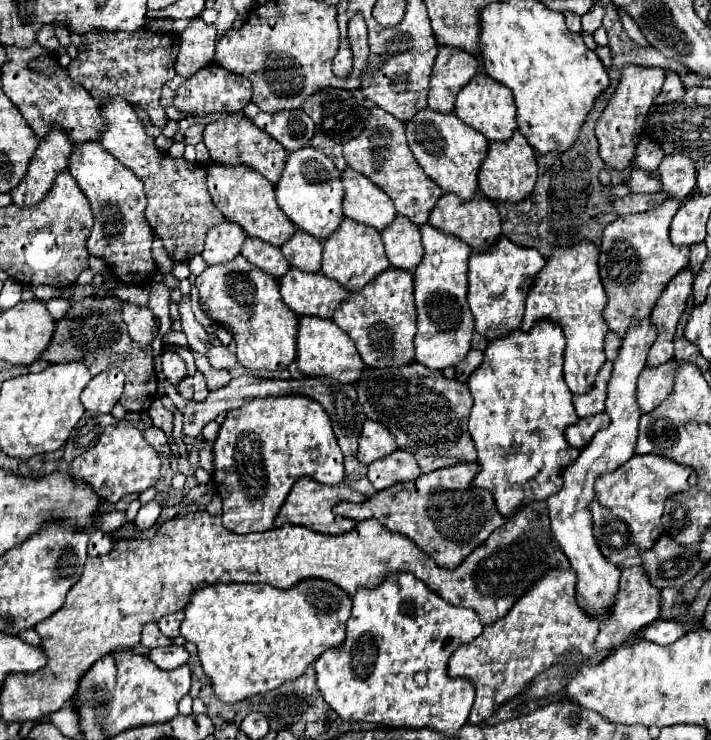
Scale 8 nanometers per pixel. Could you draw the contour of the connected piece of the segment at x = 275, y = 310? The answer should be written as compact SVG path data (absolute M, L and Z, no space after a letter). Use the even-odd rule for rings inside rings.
M241 254L229 264L207 266L195 282L199 290L199 302L203 312L221 326L227 326L233 340L237 342L237 360L251 370L277 370L285 368L295 360L295 328L297 316L283 304L279 294L279 282L267 272L255 268ZM227 290L239 290L229 294Z

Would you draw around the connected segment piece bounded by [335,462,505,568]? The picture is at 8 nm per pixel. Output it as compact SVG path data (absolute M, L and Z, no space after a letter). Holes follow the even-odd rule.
M475 462L439 468L431 474L421 474L419 480L393 484L391 488L379 490L365 502L339 502L335 504L335 514L351 520L373 518L381 522L387 530L411 538L439 566L457 568L479 544L483 544L491 536L491 532L505 524L505 518L495 508L493 496L487 490L473 486L473 476L477 472L479 464ZM405 500L409 500L409 504L403 510L399 506L403 506Z

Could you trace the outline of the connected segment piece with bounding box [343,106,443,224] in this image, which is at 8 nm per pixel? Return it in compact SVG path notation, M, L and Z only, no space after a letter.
M377 106L369 110L367 128L363 128L363 132L357 138L349 140L343 146L343 158L347 166L351 166L357 172L363 172L371 178L373 184L377 184L385 194L389 194L397 214L407 216L415 224L427 222L431 208L443 192L437 184L433 184L433 180L413 158L405 140L405 124L401 120L395 120L395 116L383 112Z

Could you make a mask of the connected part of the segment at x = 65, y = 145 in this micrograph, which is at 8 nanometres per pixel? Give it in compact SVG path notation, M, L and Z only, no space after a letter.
M51 128L35 150L31 164L27 168L27 176L19 182L15 190L11 190L11 198L17 206L33 206L37 204L47 190L51 188L57 172L67 168L67 156L71 154L73 144L69 136L61 132L61 128Z

